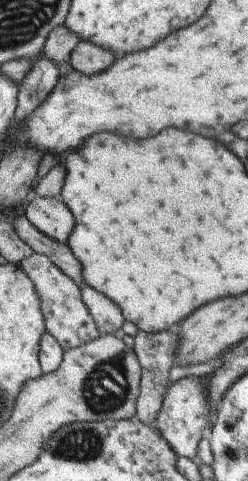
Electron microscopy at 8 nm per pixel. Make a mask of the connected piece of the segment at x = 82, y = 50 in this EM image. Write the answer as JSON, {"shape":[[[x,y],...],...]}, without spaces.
{"shape":[[[80,40],[73,51],[70,64],[72,66],[75,64],[75,68],[79,72],[87,72],[91,76],[91,74],[97,74],[97,72],[113,66],[113,62],[115,62],[115,54],[111,50],[105,50],[93,42]]]}

